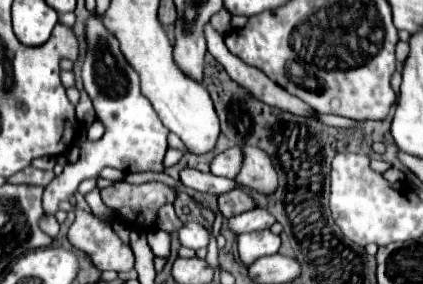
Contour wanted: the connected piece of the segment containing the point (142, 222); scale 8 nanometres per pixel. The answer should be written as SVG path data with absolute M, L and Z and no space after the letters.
M124 181L102 189L104 205L120 219L128 229L138 233L150 233L156 229L156 217L162 205L174 203L176 189L150 181L142 185L128 185Z

